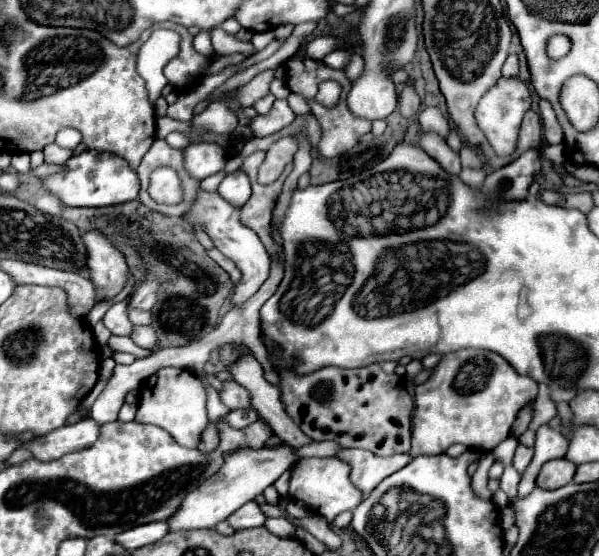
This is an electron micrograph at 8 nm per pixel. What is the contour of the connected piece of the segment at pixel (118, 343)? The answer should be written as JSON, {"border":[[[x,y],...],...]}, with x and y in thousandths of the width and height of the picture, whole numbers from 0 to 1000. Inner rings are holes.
{"border":[[[185,604],[182,615],[179,615],[179,622],[182,622],[185,629],[192,629],[192,633],[219,633],[219,637],[225,637],[229,644],[239,644],[239,640],[249,640],[249,637],[252,637],[249,629],[239,629],[239,626],[232,626],[229,619],[222,619],[222,612],[212,608],[212,604]]]}

